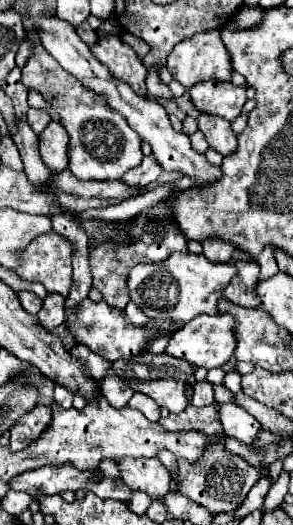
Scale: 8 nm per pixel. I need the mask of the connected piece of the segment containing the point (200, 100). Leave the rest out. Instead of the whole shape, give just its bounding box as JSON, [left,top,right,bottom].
[188,81,246,121]

